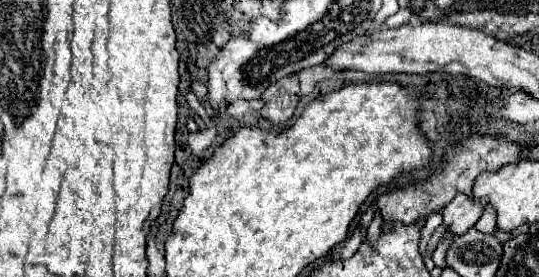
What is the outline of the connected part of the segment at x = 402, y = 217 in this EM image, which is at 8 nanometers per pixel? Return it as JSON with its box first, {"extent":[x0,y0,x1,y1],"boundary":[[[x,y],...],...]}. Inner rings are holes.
{"extent":[377,134,519,224],"boundary":[[[473,134],[461,146],[449,148],[445,154],[445,160],[447,160],[447,166],[443,166],[443,170],[435,172],[429,180],[419,182],[409,188],[389,192],[389,194],[381,194],[377,198],[377,208],[379,208],[385,224],[397,224],[397,222],[415,224],[417,220],[425,220],[429,214],[441,212],[457,194],[471,196],[471,188],[479,174],[497,172],[503,164],[511,164],[511,162],[519,160],[519,144],[505,140],[505,138]]]}

